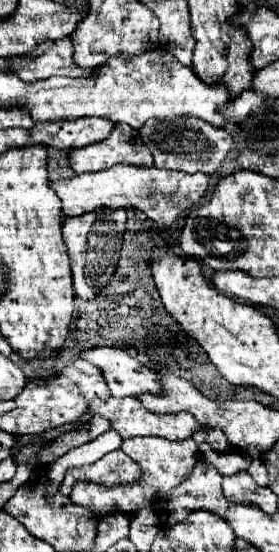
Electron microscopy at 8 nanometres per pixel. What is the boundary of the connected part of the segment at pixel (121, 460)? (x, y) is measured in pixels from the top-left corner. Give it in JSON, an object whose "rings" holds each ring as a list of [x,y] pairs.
{"rings":[[[116,449],[112,453],[106,453],[92,465],[68,469],[60,490],[63,495],[70,497],[72,487],[80,481],[96,483],[102,487],[114,487],[114,485],[134,483],[140,477],[142,477],[140,465],[134,463],[122,449]]]}

